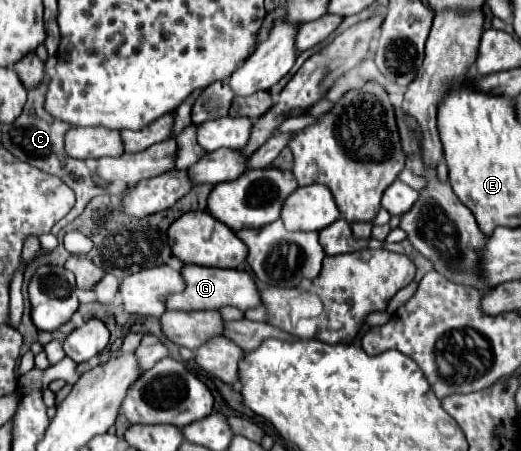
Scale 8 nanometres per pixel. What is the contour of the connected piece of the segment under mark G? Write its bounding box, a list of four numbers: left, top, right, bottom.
[165,264,259,310]

